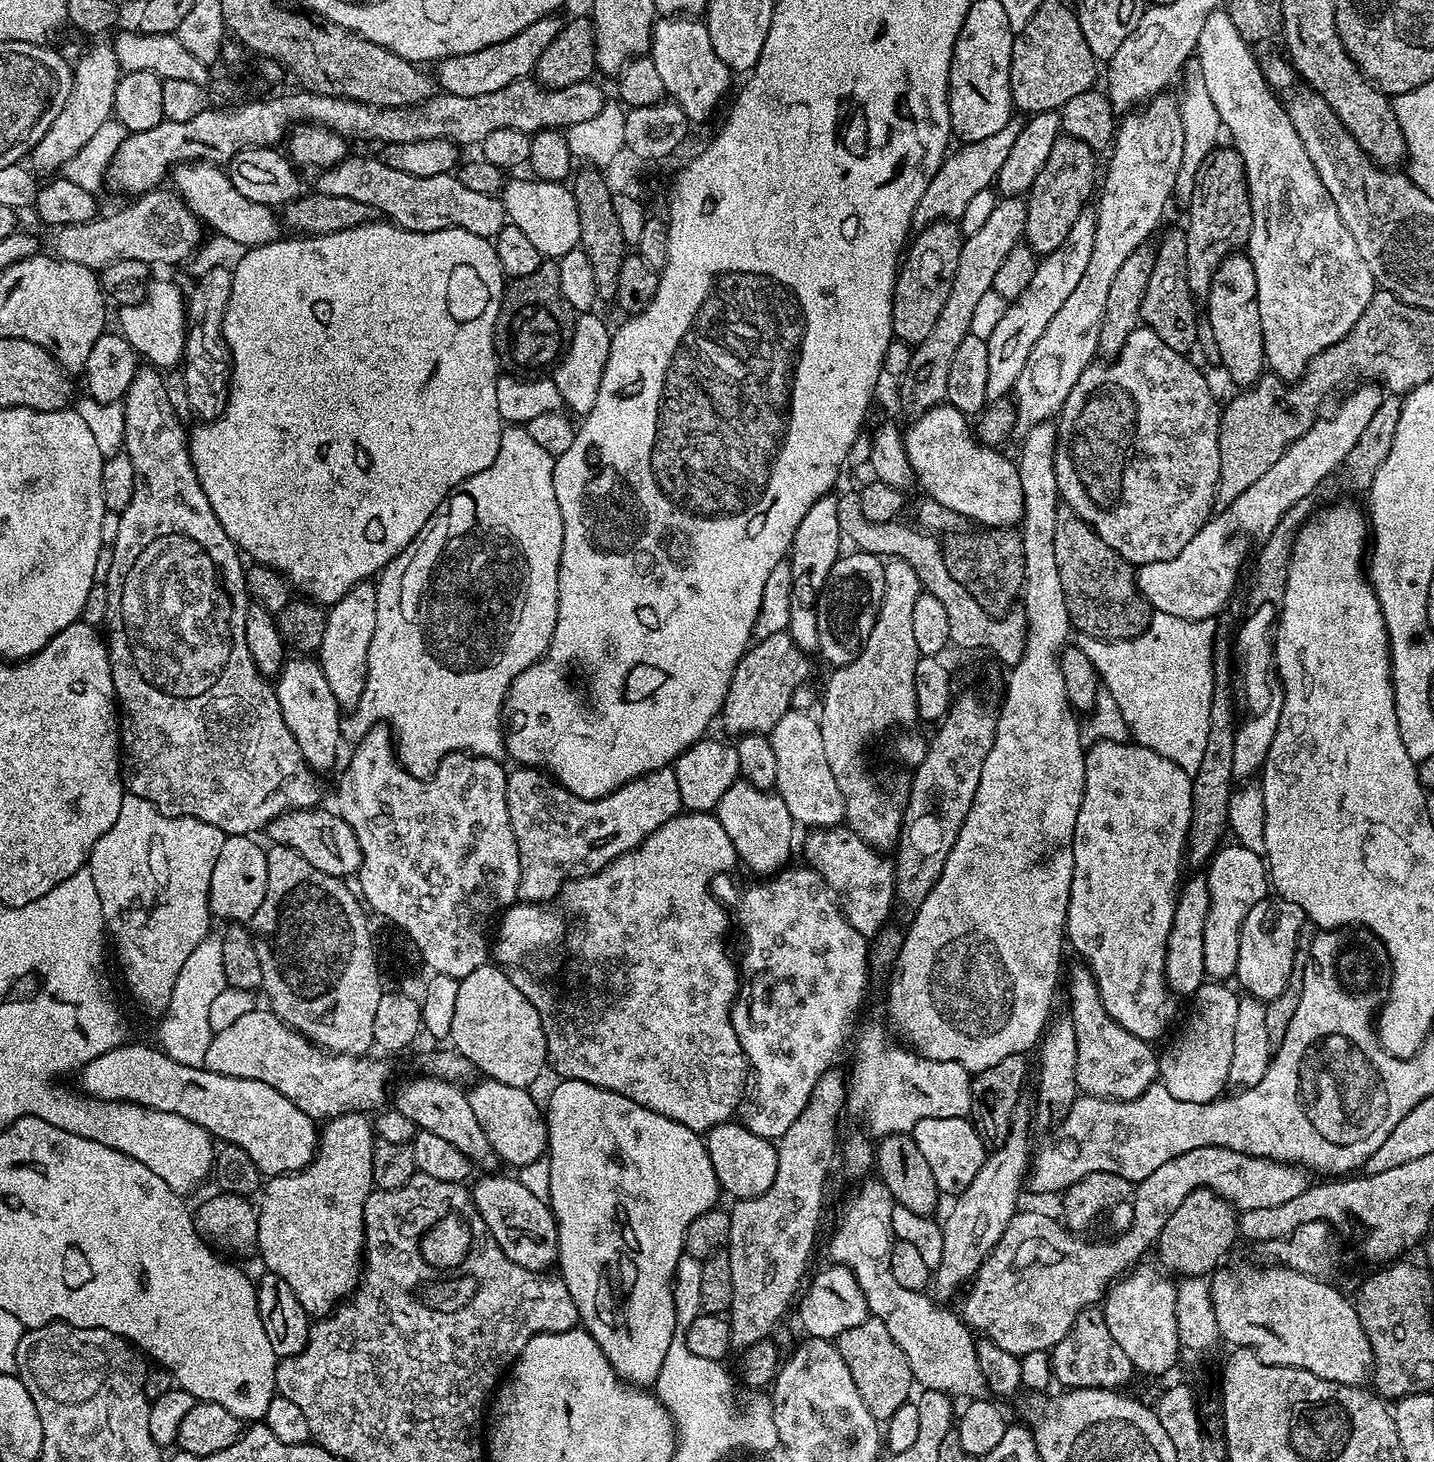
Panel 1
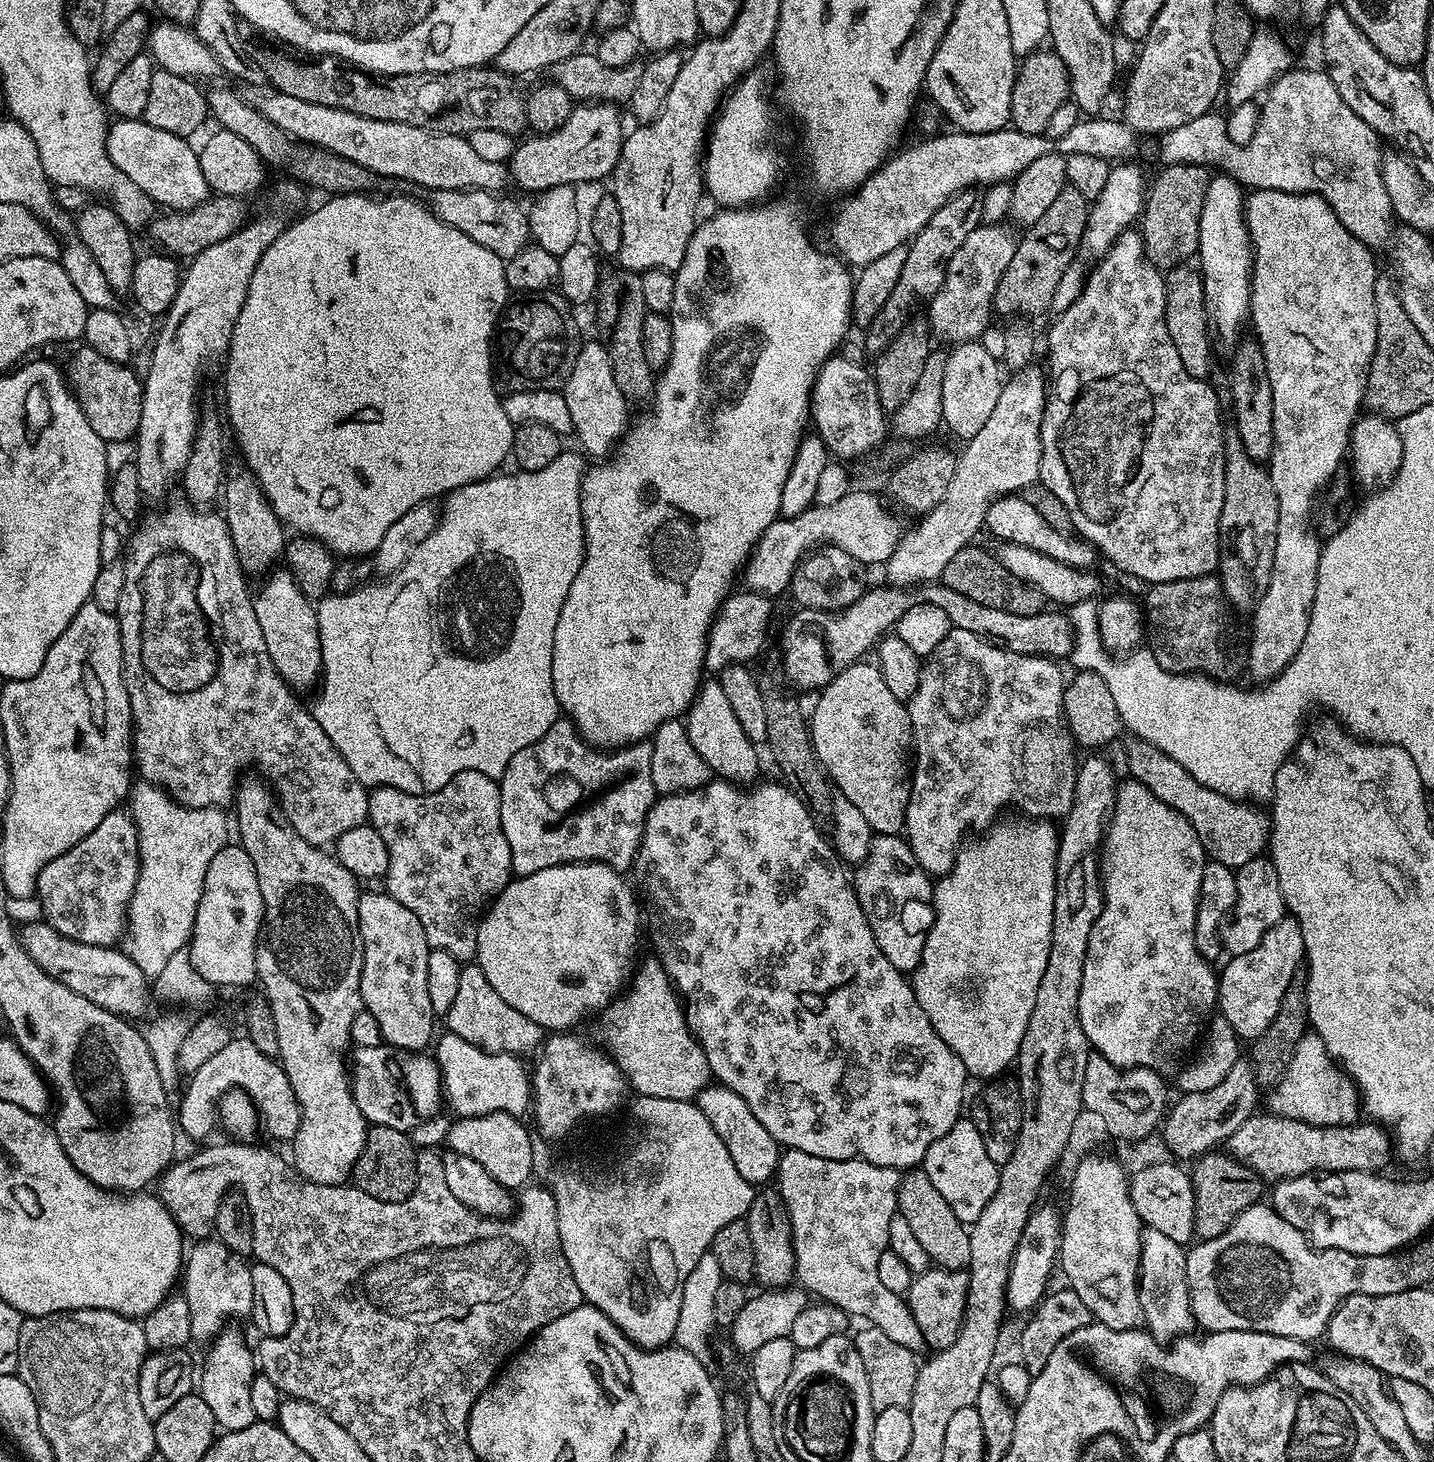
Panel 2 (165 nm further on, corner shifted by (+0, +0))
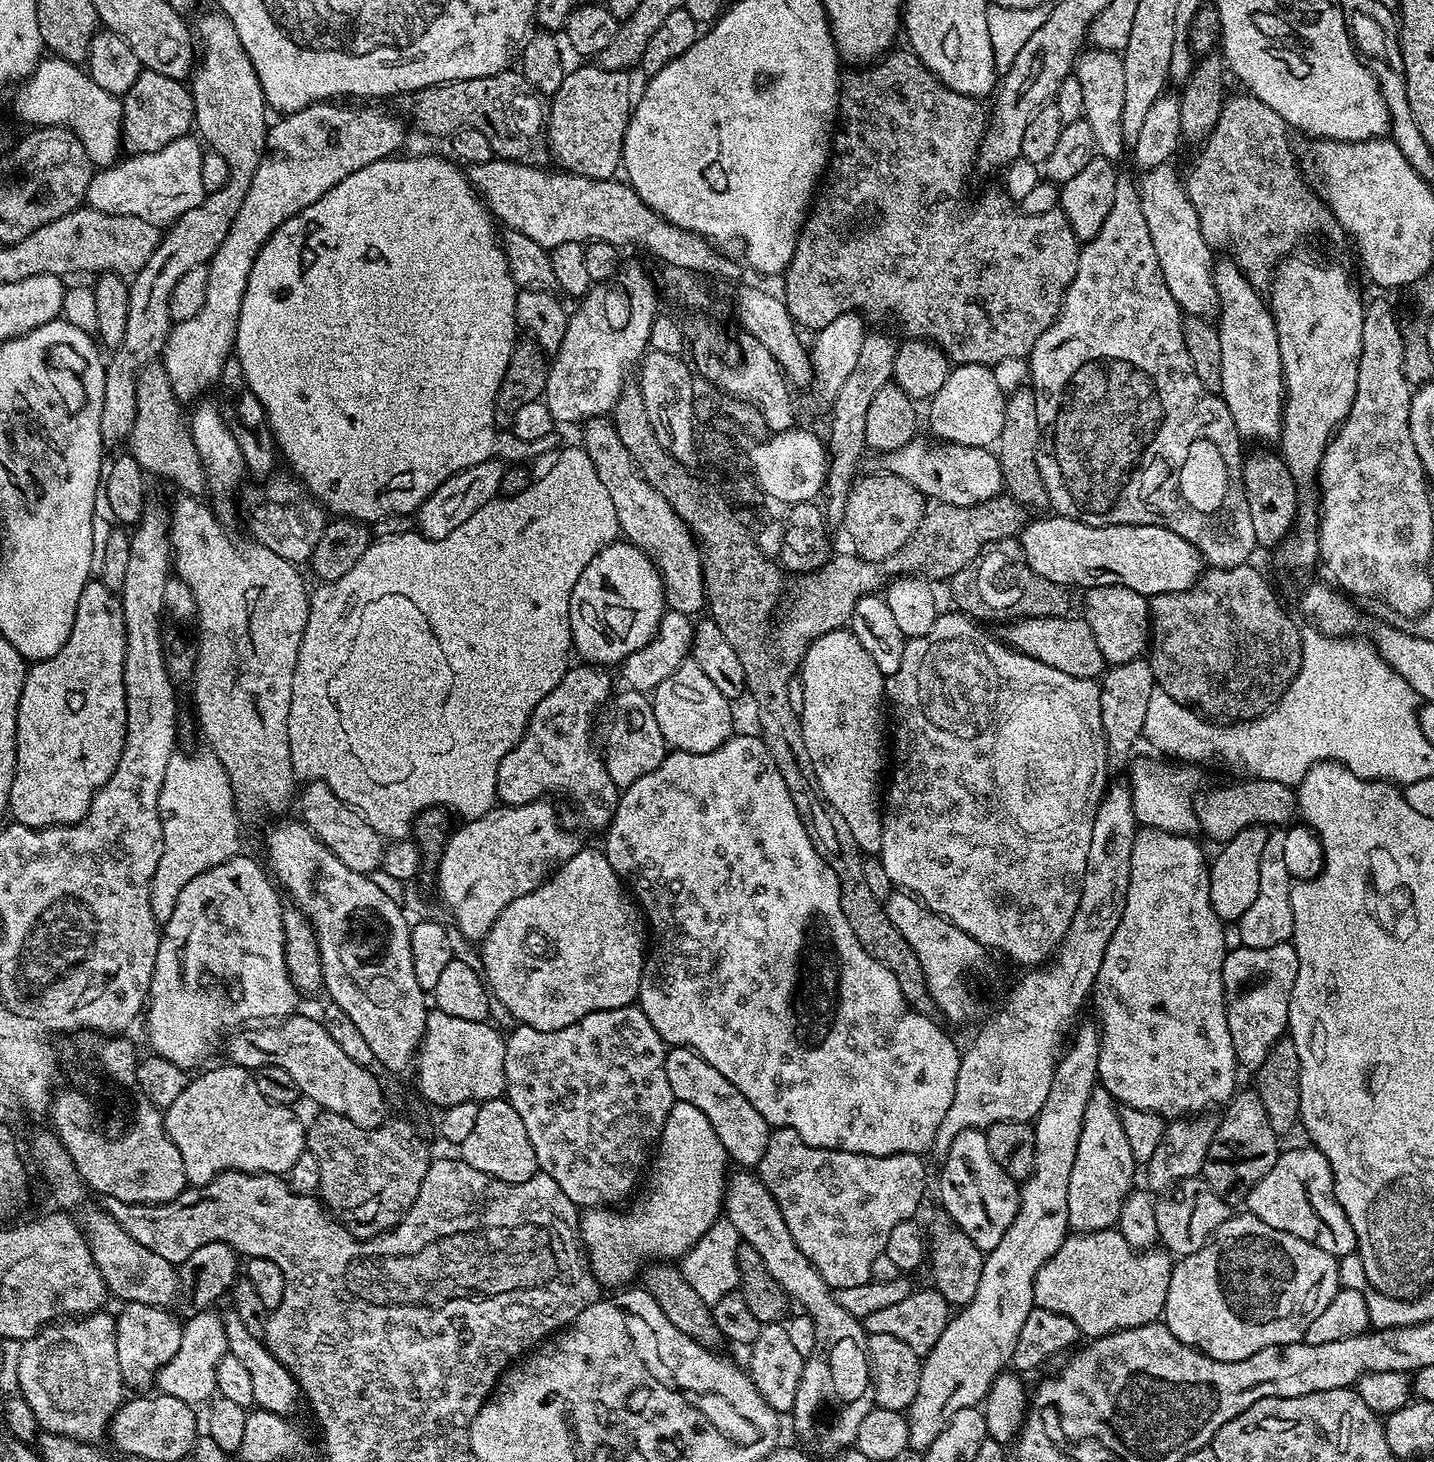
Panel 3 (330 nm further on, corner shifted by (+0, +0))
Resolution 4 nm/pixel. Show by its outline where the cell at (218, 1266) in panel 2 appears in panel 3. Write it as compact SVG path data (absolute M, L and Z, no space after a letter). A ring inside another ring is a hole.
M205 1310L183 1321L182 1346L178 1346L178 1354L174 1354L174 1358L170 1358L170 1362L160 1368L154 1381L155 1387L163 1395L182 1398L182 1402L193 1406L203 1405L213 1399L216 1392L216 1367L224 1356L229 1355L223 1319L214 1313Z

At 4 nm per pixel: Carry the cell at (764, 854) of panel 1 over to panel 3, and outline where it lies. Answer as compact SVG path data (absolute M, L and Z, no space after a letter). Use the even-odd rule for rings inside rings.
M691 658L678 666L678 670L670 674L670 678L663 680L655 692L651 693L650 699L664 740L677 752L704 754L722 746L734 734L733 705L722 694L722 690L718 690L718 686L710 682L702 666L698 666Z

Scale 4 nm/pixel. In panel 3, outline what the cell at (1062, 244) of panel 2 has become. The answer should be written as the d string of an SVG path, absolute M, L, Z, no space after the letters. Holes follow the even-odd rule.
M911 50L896 51L889 51L871 66L843 73L840 81L838 123L835 125L834 135L830 141L830 155L826 161L826 171L815 193L814 203L805 219L804 227L800 230L800 237L796 239L792 261L782 273L785 280L784 304L796 324L804 330L805 328L819 330L830 322L834 322L834 318L857 310L863 313L869 321L896 316L897 322L904 327L904 332L908 335L905 337L927 338L948 355L953 365L986 364L991 366L1002 362L1002 358L1027 357L1031 353L1034 342L1038 342L1040 335L1056 321L1056 317L1060 314L1060 306L1064 302L1066 290L1078 270L1081 241L1077 240L1072 224L1059 210L1047 212L1041 216L1023 214L1008 216L1008 207L1010 207L1008 194L999 187L982 193L977 198L976 205L966 209L956 220L956 203L964 196L964 183L967 182L968 175L972 172L972 164L974 168L977 163L980 143L984 137L984 131L988 129L989 113L980 105L983 103L977 97L958 94L947 88ZM864 200L869 200L880 211L876 225L866 229L865 232L856 232L853 236L839 236L836 232L842 231L863 210Z

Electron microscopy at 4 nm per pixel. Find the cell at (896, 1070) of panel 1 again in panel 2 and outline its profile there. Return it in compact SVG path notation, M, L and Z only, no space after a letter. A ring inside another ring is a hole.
M712 778L701 788L692 788L689 792L670 792L661 795L653 804L644 823L644 833L630 869L630 876L632 875L636 879L635 887L642 900L642 895L644 895L644 900L648 903L649 910L652 911L649 916L648 914L646 916L646 924L647 927L648 924L652 927L652 944L656 947L657 952L655 955L666 970L668 979L672 981L672 987L676 989L681 1001L686 1005L688 1029L696 1035L696 1039L699 1040L702 1050L706 1054L709 1073L724 1087L734 1090L734 1094L738 1094L738 1098L742 1098L742 1102L746 1102L746 1106L750 1106L750 1114L754 1114L754 1118L758 1118L758 1122L762 1122L762 1126L766 1126L766 1130L770 1130L770 1134L776 1139L777 1144L784 1148L802 1150L806 1154L814 1154L814 1158L865 1160L874 1166L886 1166L901 1170L915 1169L917 1166L923 1165L926 1150L930 1150L932 1143L938 1138L942 1138L942 1134L946 1134L946 1130L950 1130L957 1120L961 1119L960 1107L964 1104L964 1087L970 1083L968 1071L964 1069L964 1064L958 1058L958 1054L954 1054L954 1050L950 1050L950 1046L946 1046L946 1042L942 1042L942 1038L938 1038L934 1026L930 1026L930 1018L926 1018L926 1010L922 1010L922 1006L918 1006L918 998L914 994L909 977L905 973L899 972L894 966L890 966L890 958L886 958L886 954L882 954L882 950L878 950L874 930L870 930L870 922L866 922L866 914L862 914L862 906L856 897L853 881L850 879L849 873L848 876L844 873L845 861L836 855L835 847L826 839L825 833L823 836L816 829L816 824L812 821L814 816L808 805L796 795L791 787L785 786L783 783L781 783L782 785L759 784L744 787L719 778Z

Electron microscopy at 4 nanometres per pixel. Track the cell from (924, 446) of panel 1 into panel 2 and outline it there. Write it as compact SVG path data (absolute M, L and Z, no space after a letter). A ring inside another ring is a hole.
M1005 494L993 500L984 515L984 524L998 536L996 538L999 541L1030 546L1066 566L1088 570L1093 567L1092 563L1096 558L1098 560L1097 549L1092 544L1076 534L1067 536L1069 534L1067 531L1055 528L1050 522L1046 522L1046 518L1042 518L1042 514L1038 514L1038 510L1034 510L1034 506L1030 506L1030 502L1026 502L1020 494Z

